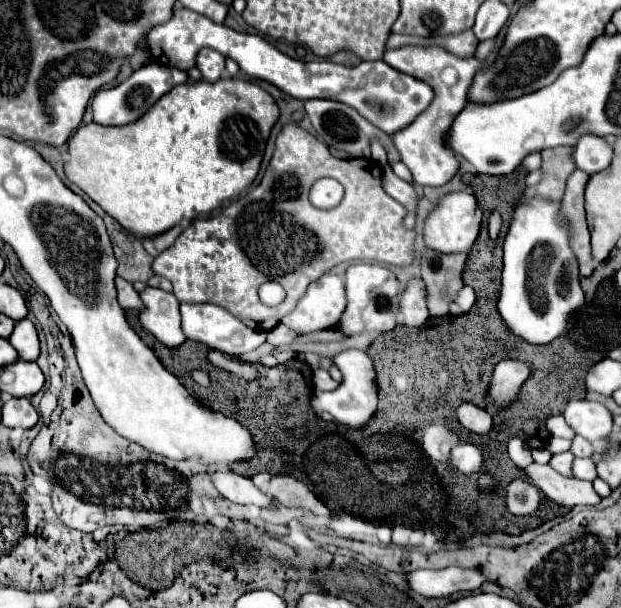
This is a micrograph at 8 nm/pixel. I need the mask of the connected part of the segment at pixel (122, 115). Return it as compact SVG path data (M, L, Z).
M159 63L141 67L141 69L133 71L133 75L127 81L119 83L117 87L111 87L111 89L101 89L93 97L93 119L95 119L95 123L101 123L101 125L131 123L137 117L141 117L151 105L155 105L155 101L161 95L171 91L171 87L181 85L185 81L187 81L187 73L181 69L175 69L175 67L167 67L167 65L159 65Z

